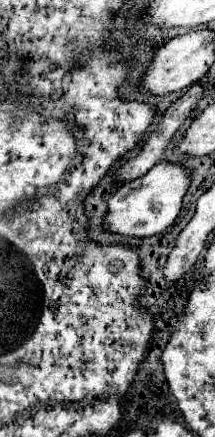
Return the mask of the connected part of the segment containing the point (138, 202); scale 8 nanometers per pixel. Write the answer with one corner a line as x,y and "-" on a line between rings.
157,163
147,175
121,185
111,195
101,229
105,233
125,235
125,237
151,237
165,231
167,227
173,225
173,221
179,215
181,201
183,195
187,193
189,183
191,179
187,169
171,163

